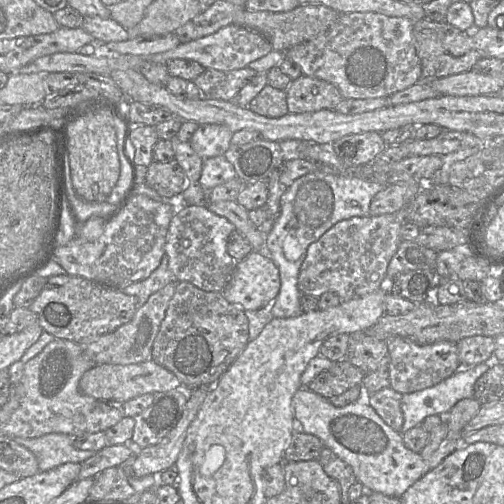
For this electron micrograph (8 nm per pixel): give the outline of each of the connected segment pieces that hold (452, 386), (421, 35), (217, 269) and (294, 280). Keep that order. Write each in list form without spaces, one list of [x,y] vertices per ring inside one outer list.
[[[491,362],[460,368],[453,376],[421,391],[402,394],[402,432],[423,423],[430,415],[446,416],[460,400],[474,397],[476,381],[489,369]]]
[[[421,19],[414,22],[414,40],[421,62],[423,81],[432,81],[470,71],[483,55],[473,46],[471,32],[464,32],[445,22]]]
[[[175,204],[175,213],[171,219],[165,253],[169,258],[169,268],[178,282],[186,281],[207,292],[222,292],[230,281],[236,261],[227,252],[227,240],[236,231],[234,225],[225,217],[219,216],[204,205]]]
[[[315,171],[296,179],[287,188],[281,197],[280,214],[265,240],[265,251],[279,271],[281,284],[279,293],[270,306],[272,318],[292,318],[304,313],[300,306],[302,293],[298,289],[298,277],[309,245],[339,221],[370,216],[371,200],[384,186],[348,175]]]

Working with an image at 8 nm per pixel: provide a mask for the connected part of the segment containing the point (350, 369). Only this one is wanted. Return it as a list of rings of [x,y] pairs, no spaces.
[[[347,360],[334,362],[333,366],[319,373],[307,386],[310,391],[330,399],[348,389],[361,386],[364,372]]]

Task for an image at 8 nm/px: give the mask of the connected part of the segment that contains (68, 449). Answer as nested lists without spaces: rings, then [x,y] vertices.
[[[50,433],[35,438],[16,436],[12,440],[36,456],[40,471],[47,471],[68,462],[82,463],[96,453],[76,448],[74,438],[75,436],[63,433]]]

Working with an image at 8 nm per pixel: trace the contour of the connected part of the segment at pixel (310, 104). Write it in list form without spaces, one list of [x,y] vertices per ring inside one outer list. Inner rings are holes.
[[[301,75],[289,84],[286,93],[288,111],[291,114],[335,110],[344,99],[333,84],[314,77]]]

